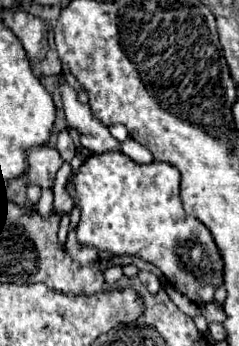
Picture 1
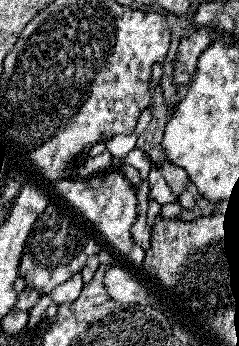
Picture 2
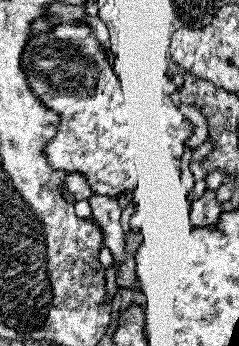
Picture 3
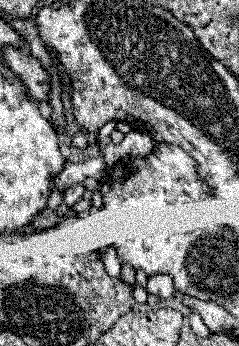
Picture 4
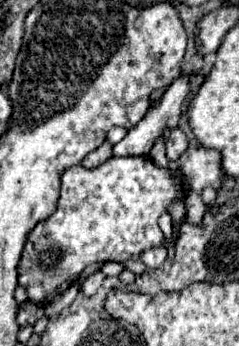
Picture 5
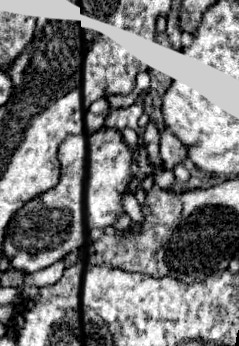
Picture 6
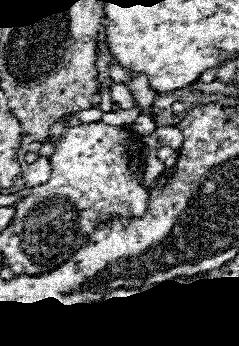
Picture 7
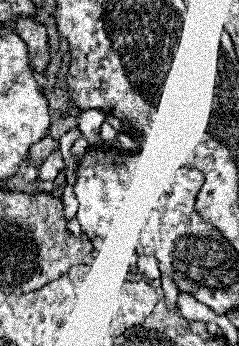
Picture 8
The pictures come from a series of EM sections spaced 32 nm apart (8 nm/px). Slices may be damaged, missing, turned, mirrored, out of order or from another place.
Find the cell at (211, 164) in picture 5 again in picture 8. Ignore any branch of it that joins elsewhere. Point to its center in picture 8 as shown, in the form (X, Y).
(39, 152)

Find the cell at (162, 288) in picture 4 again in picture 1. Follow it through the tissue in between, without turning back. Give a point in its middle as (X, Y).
(152, 283)

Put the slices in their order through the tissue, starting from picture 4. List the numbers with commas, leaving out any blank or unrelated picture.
4, 7, 8, 2, 6, 3, 1, 5

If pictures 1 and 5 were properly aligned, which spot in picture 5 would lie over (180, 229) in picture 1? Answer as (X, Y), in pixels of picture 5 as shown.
(61, 230)

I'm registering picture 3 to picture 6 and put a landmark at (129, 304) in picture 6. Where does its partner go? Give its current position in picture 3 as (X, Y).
(218, 50)

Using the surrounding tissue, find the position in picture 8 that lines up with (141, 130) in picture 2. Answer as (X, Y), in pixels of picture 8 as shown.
(69, 106)

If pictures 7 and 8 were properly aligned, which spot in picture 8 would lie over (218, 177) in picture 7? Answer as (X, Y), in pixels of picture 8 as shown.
(137, 77)

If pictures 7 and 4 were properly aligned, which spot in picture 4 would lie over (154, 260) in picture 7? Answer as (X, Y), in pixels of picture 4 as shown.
(233, 146)

